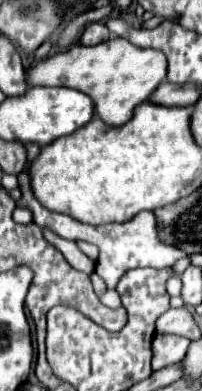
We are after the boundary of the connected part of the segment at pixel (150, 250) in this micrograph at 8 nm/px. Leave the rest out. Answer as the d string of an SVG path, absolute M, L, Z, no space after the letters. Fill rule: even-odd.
M24 170L20 176L20 190L22 190L22 198L16 202L16 206L26 208L32 212L34 222L44 228L50 230L54 234L58 234L64 240L86 240L90 244L96 244L100 248L100 258L96 262L96 274L106 282L108 288L114 288L116 282L132 268L140 268L140 266L152 266L152 268L166 268L172 266L176 260L180 260L182 256L186 256L180 248L176 246L166 246L164 242L160 242L158 232L156 232L156 218L152 212L142 212L136 214L136 218L128 220L128 222L114 222L114 224L104 224L104 226L90 226L90 224L82 224L70 216L64 214L56 214L46 210L44 206L40 206L40 202L34 198L32 190L30 190L30 182L28 182L28 170Z

